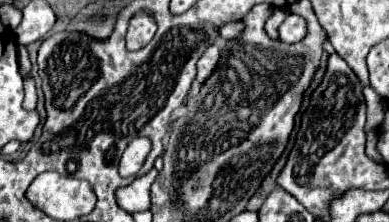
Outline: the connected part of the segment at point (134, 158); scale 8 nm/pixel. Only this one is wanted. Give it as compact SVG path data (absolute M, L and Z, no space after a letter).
M137 137L137 139L125 149L125 153L123 153L123 157L121 157L121 163L119 163L119 173L121 173L123 177L135 175L135 173L141 169L143 161L145 161L145 157L147 157L147 153L149 153L149 149L151 149L151 141L149 141L147 137Z

